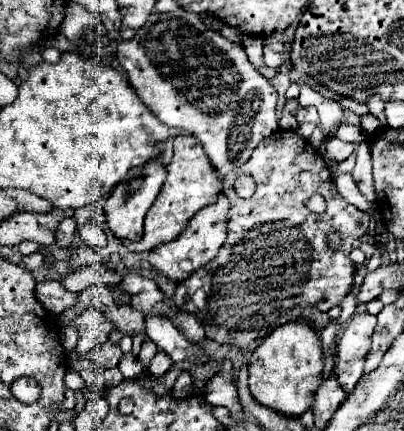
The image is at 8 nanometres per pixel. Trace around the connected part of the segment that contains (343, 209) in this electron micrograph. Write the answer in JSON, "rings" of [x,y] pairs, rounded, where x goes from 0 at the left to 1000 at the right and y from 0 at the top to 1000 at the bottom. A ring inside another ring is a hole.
{"rings":[[[686,302],[656,320],[597,394],[626,408],[631,450],[621,459],[592,459],[572,427],[557,432],[557,450],[572,464],[562,561],[542,575],[542,589],[517,613],[483,626],[468,645],[438,654],[423,701],[448,719],[488,729],[517,789],[606,807],[626,789],[656,784],[656,775],[666,775],[666,766],[676,766],[686,752],[696,756],[730,742],[755,710],[819,719],[859,687],[879,640],[879,613],[864,603],[864,585],[874,575],[869,566],[879,552],[908,538],[918,506],[908,492],[894,492],[884,478],[839,455],[795,357],[725,302]],[[775,450],[795,450],[804,459],[809,487],[800,497],[780,497],[755,478]],[[819,534],[834,534],[849,557],[829,580],[809,561],[809,543]]]}

